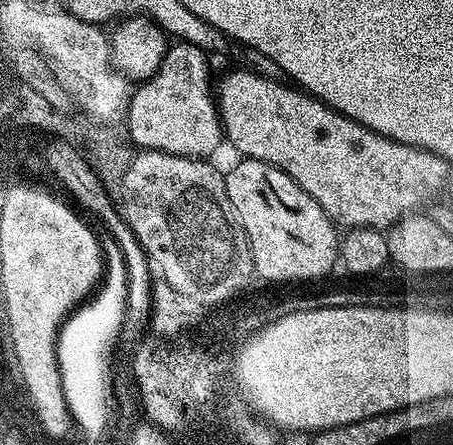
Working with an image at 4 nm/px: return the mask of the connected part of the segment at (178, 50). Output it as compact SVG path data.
M172 42L157 73L136 86L128 111L128 131L136 146L170 155L211 157L218 149L219 142L224 142L207 55L204 48L192 43Z

